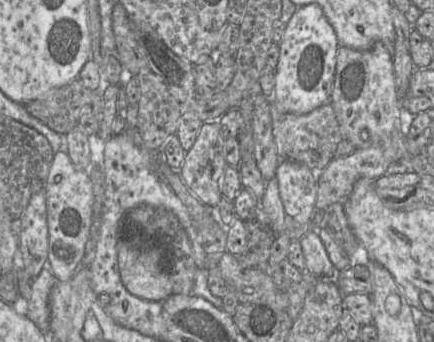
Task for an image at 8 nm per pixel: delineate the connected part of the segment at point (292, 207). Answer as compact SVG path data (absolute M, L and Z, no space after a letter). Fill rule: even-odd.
M281 160L276 168L274 177L278 181L285 213L295 222L306 223L317 211L318 174L306 165L291 160Z

